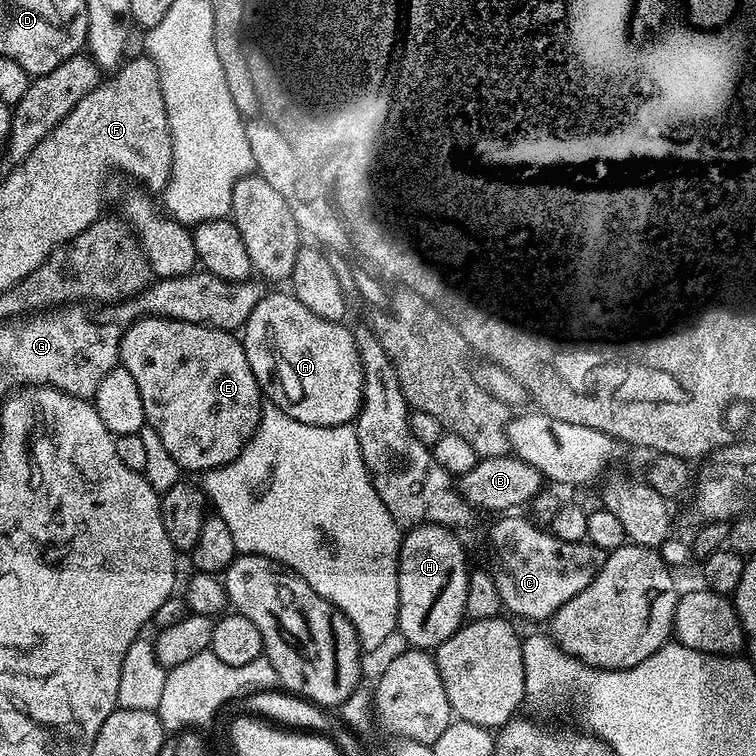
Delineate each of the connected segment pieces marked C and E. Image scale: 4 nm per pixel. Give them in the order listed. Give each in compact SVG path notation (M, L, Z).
M506 514L499 517L495 522L494 526L490 530L488 536L488 544L490 546L490 556L492 558L492 564L488 566L489 571L494 578L494 584L498 589L498 596L500 598L501 605L508 611L508 609L513 613L510 613L513 617L526 618L533 620L535 622L542 622L542 620L547 621L551 619L552 615L557 612L570 598L574 598L574 595L581 593L582 590L586 588L593 581L594 577L597 576L598 570L602 568L602 563L604 563L607 553L601 550L600 547L596 547L590 544L588 541L582 543L574 542L563 542L562 539L557 538L553 535L551 531L547 529L540 529L536 525L532 524L530 521L520 517L520 514Z
M144 316L124 331L119 363L138 382L147 427L162 438L162 446L166 446L170 458L185 473L203 474L211 468L226 466L238 458L259 426L262 393L250 362L246 362L243 343L233 333L165 316Z

